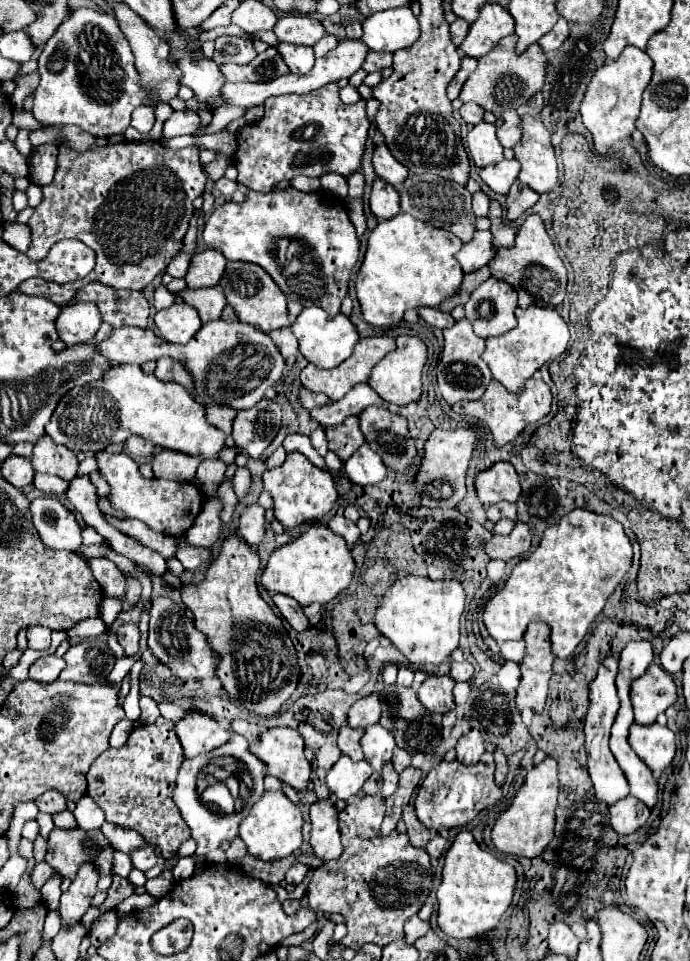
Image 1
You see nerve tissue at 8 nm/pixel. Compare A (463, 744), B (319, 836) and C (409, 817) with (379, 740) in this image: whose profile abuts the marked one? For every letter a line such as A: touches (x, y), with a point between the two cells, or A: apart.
A: apart
B: apart
C: apart

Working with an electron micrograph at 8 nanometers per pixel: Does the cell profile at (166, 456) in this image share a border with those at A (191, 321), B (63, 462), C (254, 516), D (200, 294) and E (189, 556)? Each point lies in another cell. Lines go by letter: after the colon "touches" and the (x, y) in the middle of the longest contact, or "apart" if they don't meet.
A: apart
B: apart
C: apart
D: apart
E: apart

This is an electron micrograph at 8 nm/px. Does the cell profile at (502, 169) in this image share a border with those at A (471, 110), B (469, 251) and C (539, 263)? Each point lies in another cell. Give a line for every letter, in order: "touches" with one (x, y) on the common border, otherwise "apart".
A: apart
B: apart
C: apart

